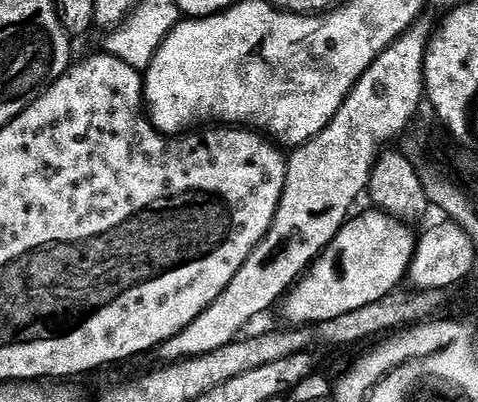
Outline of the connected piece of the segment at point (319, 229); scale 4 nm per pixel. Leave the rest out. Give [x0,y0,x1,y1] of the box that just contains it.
[160,29,427,361]

